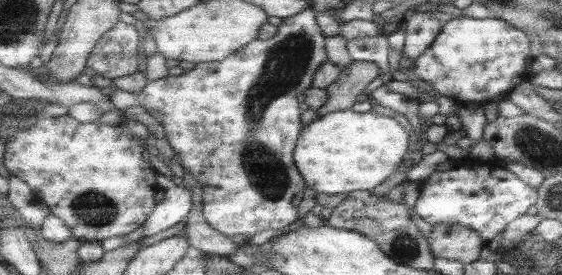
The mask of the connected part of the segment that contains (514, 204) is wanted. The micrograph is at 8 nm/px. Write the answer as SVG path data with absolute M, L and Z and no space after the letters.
M458 169L434 172L430 177L422 179L421 191L414 206L416 215L432 227L464 226L478 232L485 241L494 239L504 233L508 223L525 215L529 207L538 199L538 189L530 188L522 179L514 176L507 169Z

